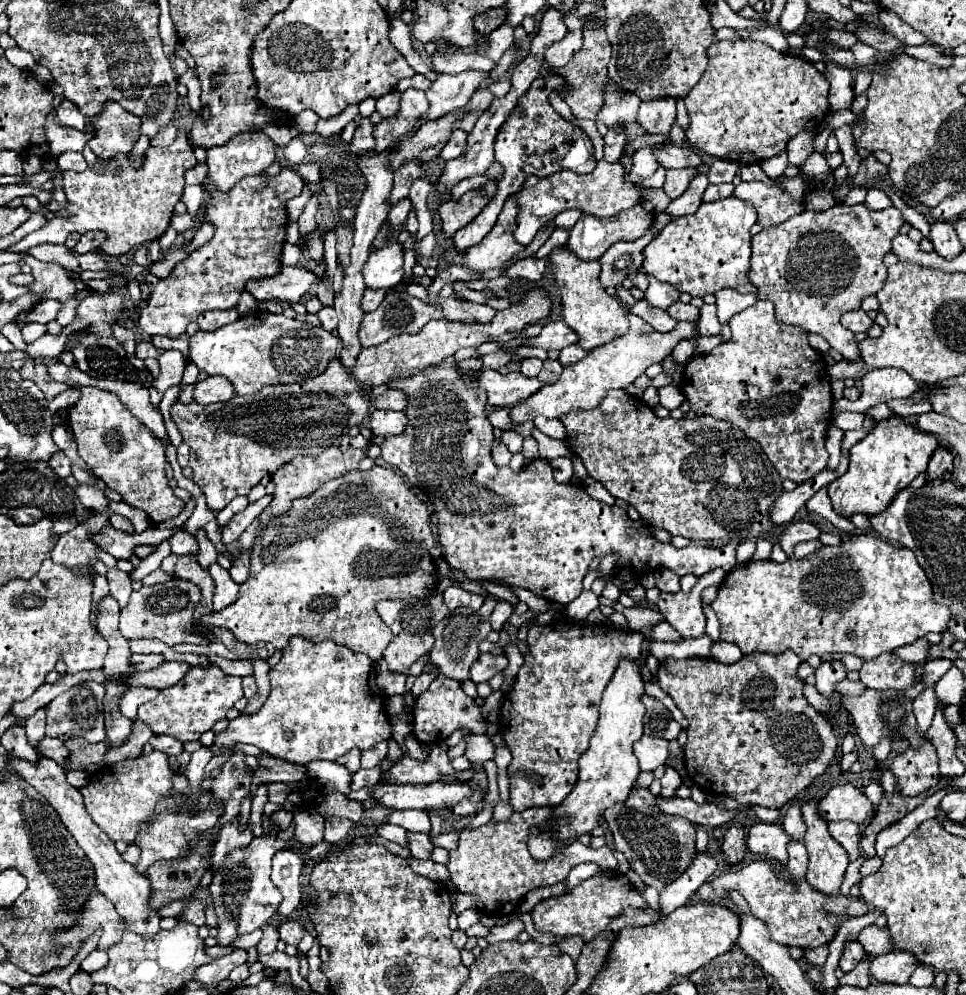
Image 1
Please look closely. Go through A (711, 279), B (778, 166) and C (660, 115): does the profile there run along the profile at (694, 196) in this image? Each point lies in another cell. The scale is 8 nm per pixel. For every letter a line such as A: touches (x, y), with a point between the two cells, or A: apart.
A: touches (687, 214)
B: apart
C: apart

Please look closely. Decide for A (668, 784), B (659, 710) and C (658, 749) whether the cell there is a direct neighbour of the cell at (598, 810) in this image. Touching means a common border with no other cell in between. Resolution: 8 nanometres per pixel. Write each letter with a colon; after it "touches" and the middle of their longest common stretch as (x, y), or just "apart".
A: apart
B: touches (644, 712)
C: touches (635, 754)

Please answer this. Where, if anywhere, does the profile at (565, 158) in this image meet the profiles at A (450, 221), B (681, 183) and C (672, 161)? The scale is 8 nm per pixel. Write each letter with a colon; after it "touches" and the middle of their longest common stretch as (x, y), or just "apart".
A: touches (471, 221)
B: apart
C: apart

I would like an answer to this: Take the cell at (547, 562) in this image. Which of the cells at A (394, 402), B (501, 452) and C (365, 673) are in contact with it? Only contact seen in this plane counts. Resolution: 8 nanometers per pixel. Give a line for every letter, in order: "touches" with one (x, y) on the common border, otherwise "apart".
A: touches (405, 394)
B: touches (492, 460)
C: apart

